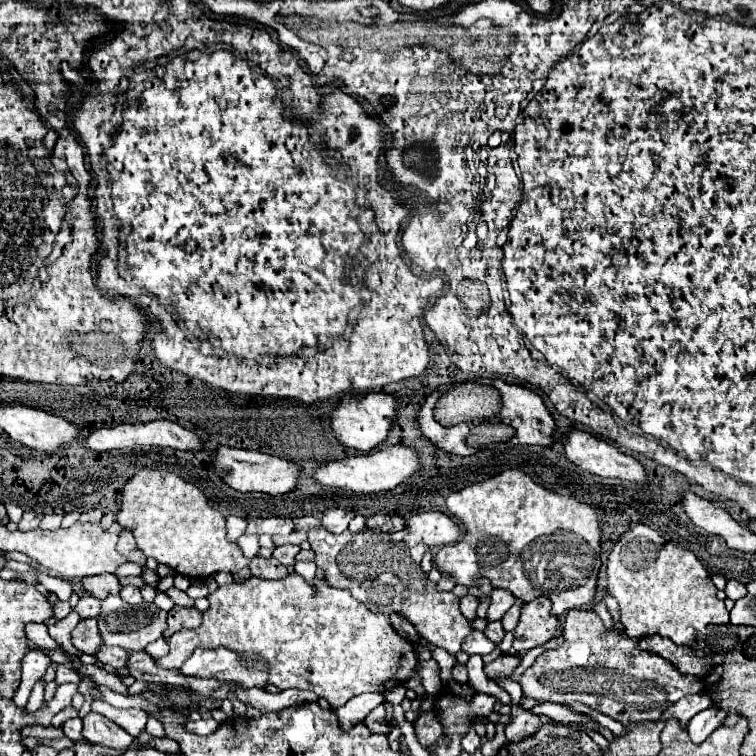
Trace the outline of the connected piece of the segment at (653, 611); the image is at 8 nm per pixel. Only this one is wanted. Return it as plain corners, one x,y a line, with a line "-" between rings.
635,524
613,546
607,564
607,592
619,600
621,622
631,638
659,634
693,648
695,634
707,624
729,624
729,610
717,598
717,588
699,558
665,542
645,524

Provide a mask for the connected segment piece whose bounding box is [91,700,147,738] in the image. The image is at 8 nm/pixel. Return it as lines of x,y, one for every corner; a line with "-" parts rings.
93,700
91,710
107,716
107,718
113,720
117,726
121,726
123,730
127,730
133,738
139,736
139,732
145,728
145,722
147,722
147,714
145,714
143,710
137,710
137,708
119,710
119,708
109,706
109,704
103,702
103,700

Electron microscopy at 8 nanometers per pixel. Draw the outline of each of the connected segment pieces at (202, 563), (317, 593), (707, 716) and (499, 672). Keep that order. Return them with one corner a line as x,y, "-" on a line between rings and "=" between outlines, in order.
141,468
127,480
121,492
119,524
133,532
139,550
159,564
173,568
189,578
211,578
217,572
239,572
249,566
249,558
237,542
225,538
225,516
211,508
197,486
153,468
=
291,572
283,580
263,580
251,576
245,582
231,582
219,586
209,596
209,608
203,612
203,624
195,630
183,630
173,634
169,638
169,646
169,654
155,660
159,668
179,670
179,664
183,664
183,660
195,648
223,646
233,650
243,664
263,660
269,668
269,682
279,690
313,690
317,696
325,698
333,710
349,702
353,696
365,692
387,692
393,686
399,686
405,680
409,680
413,674
421,678
421,684
427,690
427,694
437,694
443,686
439,678
437,660
419,660
415,646
391,626
387,614
373,614
365,604
357,602
347,590
335,590
327,586
325,580
315,580
315,584
307,584
295,572
=
711,706
699,714
695,714
689,724
687,724
687,730
689,730
689,736
695,744
701,744
729,714
717,706
=
501,654
497,660
485,664
485,674
487,678
495,680
495,678
503,678
503,676
509,676
513,672
513,668
519,664
519,658
517,656
509,656
509,654

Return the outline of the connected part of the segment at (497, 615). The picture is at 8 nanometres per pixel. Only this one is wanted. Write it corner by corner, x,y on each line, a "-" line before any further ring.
493,588
491,592
491,604
489,604
489,610
487,610
487,620
493,622
493,620
501,620
503,614
515,604
515,596
509,592
509,590
503,590
503,588

